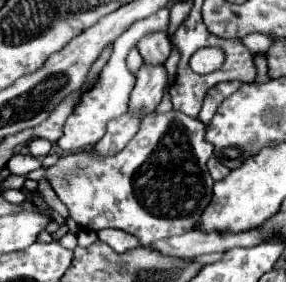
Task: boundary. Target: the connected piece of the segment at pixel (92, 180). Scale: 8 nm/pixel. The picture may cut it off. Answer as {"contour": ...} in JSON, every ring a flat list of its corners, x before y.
{"contour":[[169,110,163,114,149,114,141,122,139,132,129,140,129,144,115,156,97,156,93,148,65,154,55,166,39,168,29,174,31,180,47,180,59,200,67,206,69,218,73,218,85,230,119,228,141,240,141,246,149,248,153,240,169,238,189,232,205,204,211,200,213,178,207,170,207,160,213,154,213,144,205,140,205,124,199,118,185,116,183,112]]}

